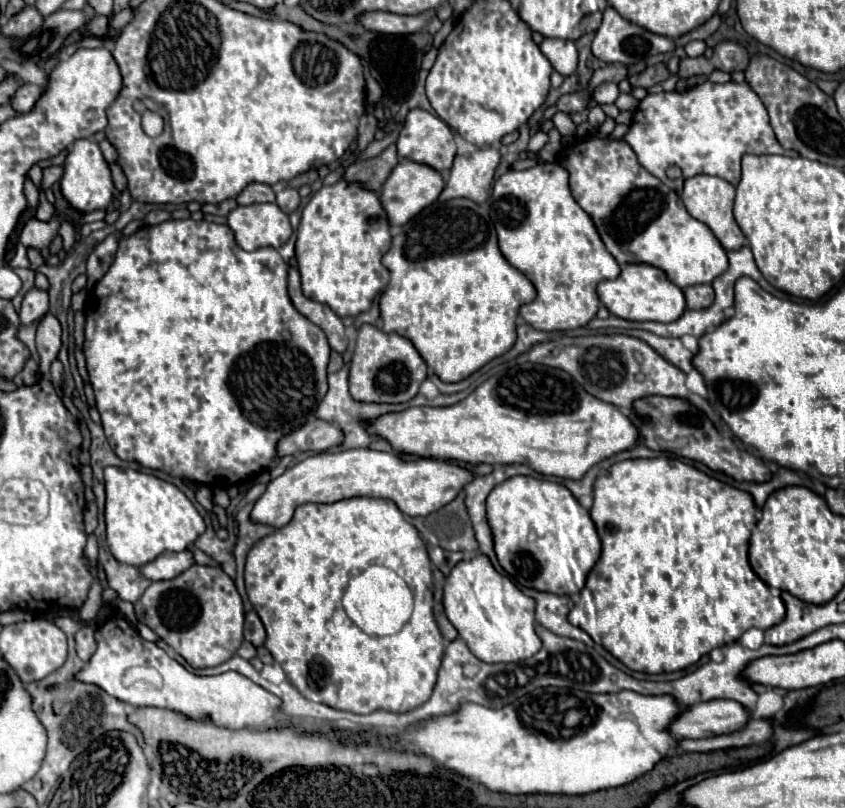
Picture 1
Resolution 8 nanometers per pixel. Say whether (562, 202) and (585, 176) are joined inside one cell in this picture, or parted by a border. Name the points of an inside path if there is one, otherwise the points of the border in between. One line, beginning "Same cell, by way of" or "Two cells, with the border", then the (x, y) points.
Two cells, with the border (560, 162), (569, 172), (569, 185), (573, 197), (582, 207), (582, 210), (585, 210), (589, 217), (592, 217), (602, 240)

